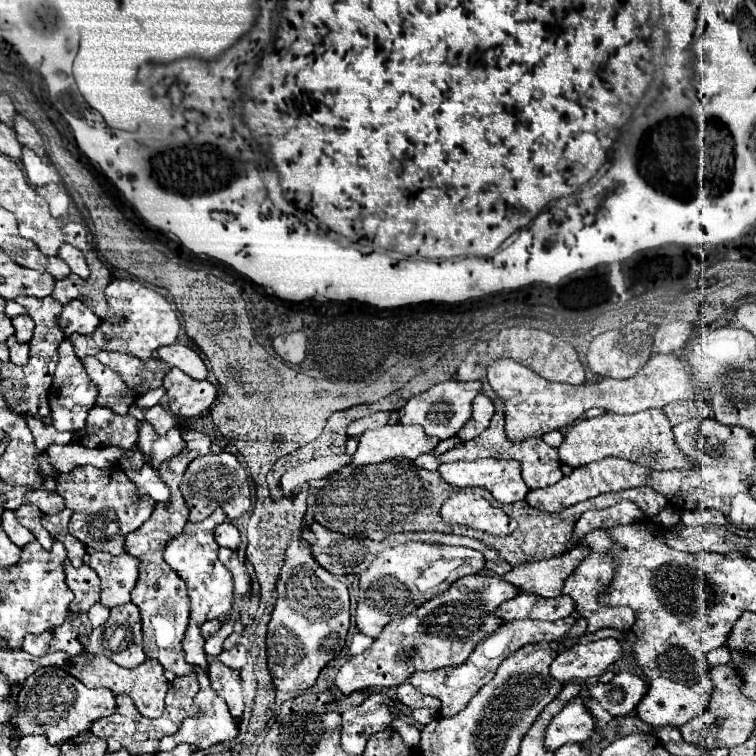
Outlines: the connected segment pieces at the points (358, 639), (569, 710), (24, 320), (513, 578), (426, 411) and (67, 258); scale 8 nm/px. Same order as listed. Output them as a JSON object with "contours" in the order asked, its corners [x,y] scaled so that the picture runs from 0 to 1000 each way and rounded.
{"contours":[[[[470,837],[470,840],[467,840],[467,848],[464,848],[464,853],[462,853],[462,866],[472,866],[472,864],[478,864],[478,861],[485,858],[491,851],[493,851],[491,843],[478,840],[478,837]]],[[[761,922],[726,954],[721,964],[721,988],[731,996],[750,983],[771,985],[784,967],[787,954],[771,930],[771,922]]],[[[25,417],[17,419],[17,433],[20,433],[20,446],[25,448],[25,454],[36,454],[44,443],[44,425],[38,422],[38,417]]],[[[758,724],[753,731],[742,737],[705,737],[694,745],[681,747],[673,758],[665,761],[665,766],[697,784],[708,784],[716,790],[737,790],[742,784],[745,769],[758,758],[758,753],[771,742],[774,734],[774,724]]],[[[594,501],[586,507],[573,509],[567,517],[560,517],[557,522],[549,522],[541,528],[541,533],[533,538],[528,560],[533,562],[557,562],[565,575],[575,575],[581,581],[597,581],[604,578],[610,565],[623,554],[623,533],[636,520],[636,504],[604,504]]],[[[86,321],[81,329],[78,329],[78,340],[94,353],[94,358],[110,369],[118,366],[118,356],[115,356],[115,348],[110,343],[110,335],[104,329],[99,329],[97,324]]]]}

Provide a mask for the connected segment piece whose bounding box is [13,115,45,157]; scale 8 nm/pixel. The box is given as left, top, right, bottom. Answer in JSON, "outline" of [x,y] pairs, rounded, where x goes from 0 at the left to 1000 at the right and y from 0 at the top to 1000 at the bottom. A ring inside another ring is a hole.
{"outline":[[[20,152],[20,165],[17,165],[20,176],[22,176],[22,187],[30,192],[30,194],[38,194],[44,197],[52,208],[60,205],[60,197],[57,197],[57,184],[54,179],[49,176],[49,171],[44,168],[44,163],[38,157],[33,157],[30,152]]]}

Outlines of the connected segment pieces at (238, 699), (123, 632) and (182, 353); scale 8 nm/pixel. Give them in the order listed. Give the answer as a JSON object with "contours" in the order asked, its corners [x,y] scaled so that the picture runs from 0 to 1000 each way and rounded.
{"contours":[[[[276,872],[276,898],[279,898],[279,911],[298,925],[298,930],[303,933],[303,943],[311,948],[311,954],[316,954],[324,935],[319,919],[316,888],[298,882],[290,872]]],[[[176,798],[149,803],[144,819],[118,840],[107,840],[104,848],[118,864],[142,866],[160,882],[179,882],[192,874],[187,816]]],[[[226,454],[218,459],[208,462],[208,470],[213,478],[218,478],[224,485],[234,485],[242,493],[247,493],[255,501],[271,501],[274,499],[274,488],[271,480],[266,478],[266,472],[247,456],[239,454]]]]}

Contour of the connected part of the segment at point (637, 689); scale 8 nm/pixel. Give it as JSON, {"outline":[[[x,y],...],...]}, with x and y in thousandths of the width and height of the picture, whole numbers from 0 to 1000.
{"outline":[[[816,890],[811,901],[784,903],[776,909],[776,914],[811,948],[827,948],[837,940],[837,935],[843,935],[848,922],[856,917],[856,906],[845,893]]]}

